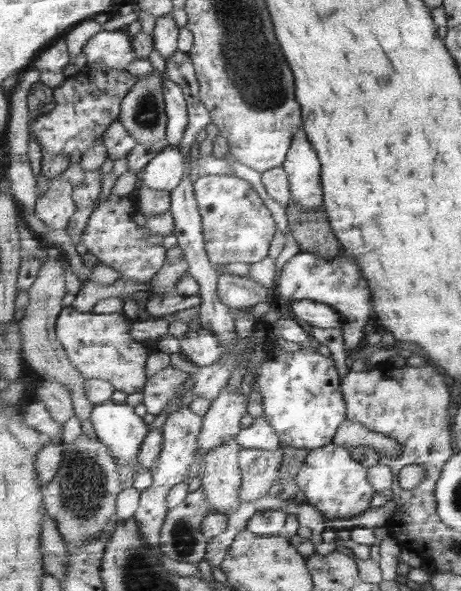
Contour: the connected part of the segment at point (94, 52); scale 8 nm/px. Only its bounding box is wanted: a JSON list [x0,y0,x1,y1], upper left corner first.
[84,30,138,71]

